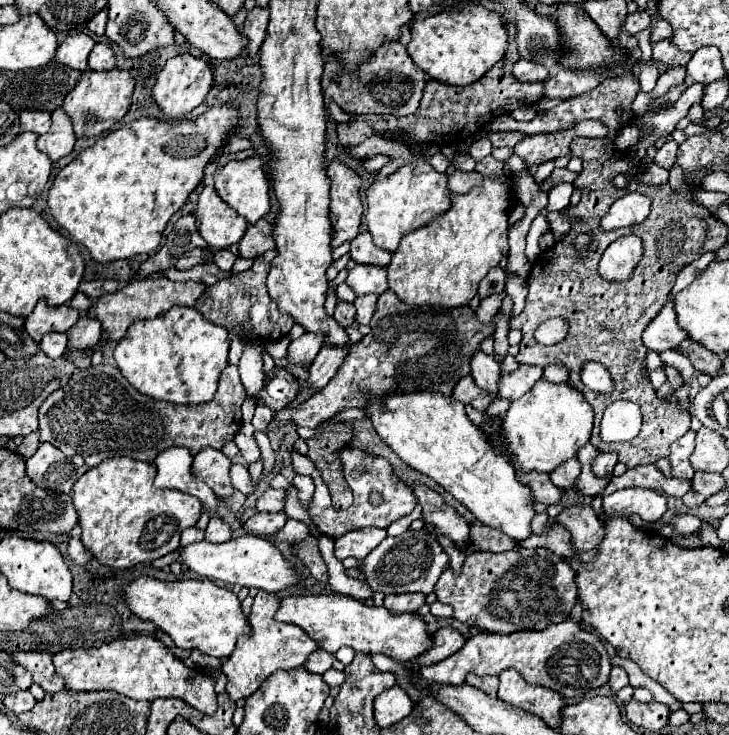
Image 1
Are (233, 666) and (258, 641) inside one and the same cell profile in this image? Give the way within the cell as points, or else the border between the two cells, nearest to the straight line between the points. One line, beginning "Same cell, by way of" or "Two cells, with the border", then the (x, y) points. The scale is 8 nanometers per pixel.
Same cell, by way of (250, 654)

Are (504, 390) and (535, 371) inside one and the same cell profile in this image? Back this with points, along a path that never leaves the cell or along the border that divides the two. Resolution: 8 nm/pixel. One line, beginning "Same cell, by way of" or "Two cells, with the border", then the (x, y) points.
Same cell, by way of (525, 380)

